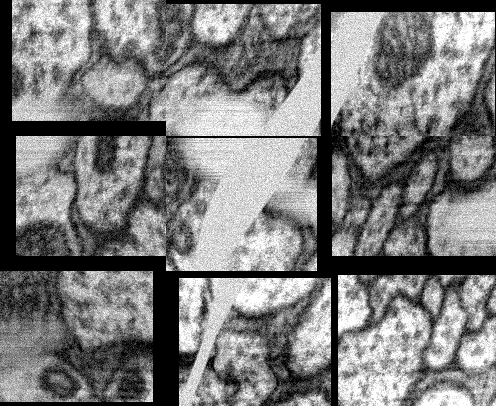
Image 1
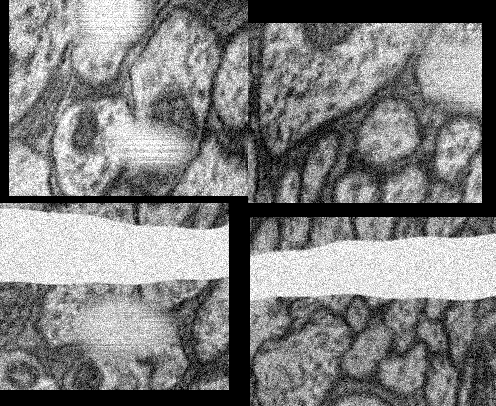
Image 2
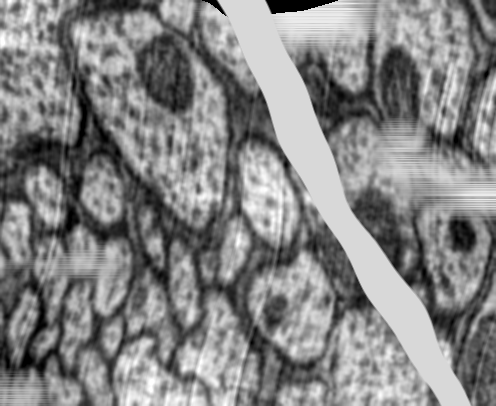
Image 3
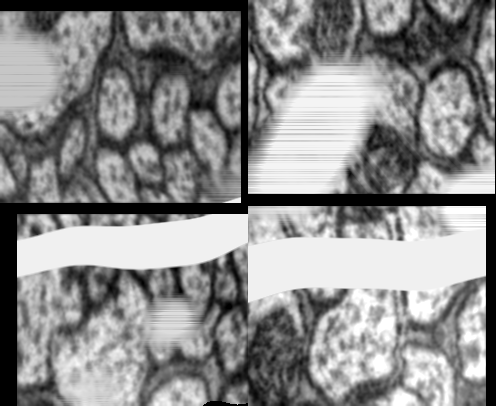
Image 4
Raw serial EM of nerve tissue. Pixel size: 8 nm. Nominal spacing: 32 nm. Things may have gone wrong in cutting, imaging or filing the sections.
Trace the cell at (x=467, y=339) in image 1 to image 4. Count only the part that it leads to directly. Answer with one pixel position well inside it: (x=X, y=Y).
(x=196, y=342)

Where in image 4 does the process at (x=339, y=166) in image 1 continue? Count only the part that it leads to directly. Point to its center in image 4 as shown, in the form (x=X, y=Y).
(x=485, y=154)

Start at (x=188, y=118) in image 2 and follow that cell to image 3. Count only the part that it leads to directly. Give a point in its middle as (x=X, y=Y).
(x=370, y=187)

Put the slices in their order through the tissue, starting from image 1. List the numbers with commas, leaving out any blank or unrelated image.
1, 2, 3, 4

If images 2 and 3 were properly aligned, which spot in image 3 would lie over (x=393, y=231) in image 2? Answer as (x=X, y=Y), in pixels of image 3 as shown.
(x=94, y=293)

